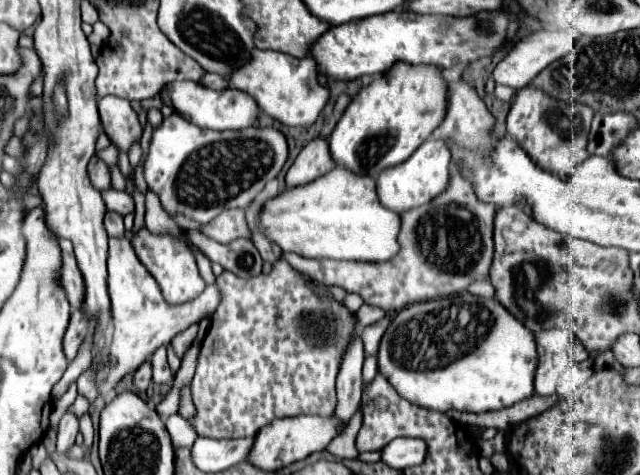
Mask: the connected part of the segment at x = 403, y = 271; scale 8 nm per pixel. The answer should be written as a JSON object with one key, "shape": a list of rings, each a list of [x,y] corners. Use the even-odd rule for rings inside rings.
{"shape":[[[452,159],[448,187],[430,203],[400,213],[400,233],[398,233],[400,251],[392,259],[384,263],[360,263],[360,261],[336,261],[336,259],[304,259],[302,255],[296,255],[296,253],[284,253],[284,259],[294,269],[308,273],[314,281],[326,283],[328,287],[330,285],[344,287],[348,293],[358,293],[364,299],[364,303],[382,307],[384,311],[400,311],[406,305],[412,305],[418,301],[448,297],[448,295],[466,291],[474,281],[488,277],[492,253],[494,253],[492,229],[494,229],[496,205],[482,203],[474,193],[472,181],[464,177],[460,169],[462,169],[460,163]]]}

